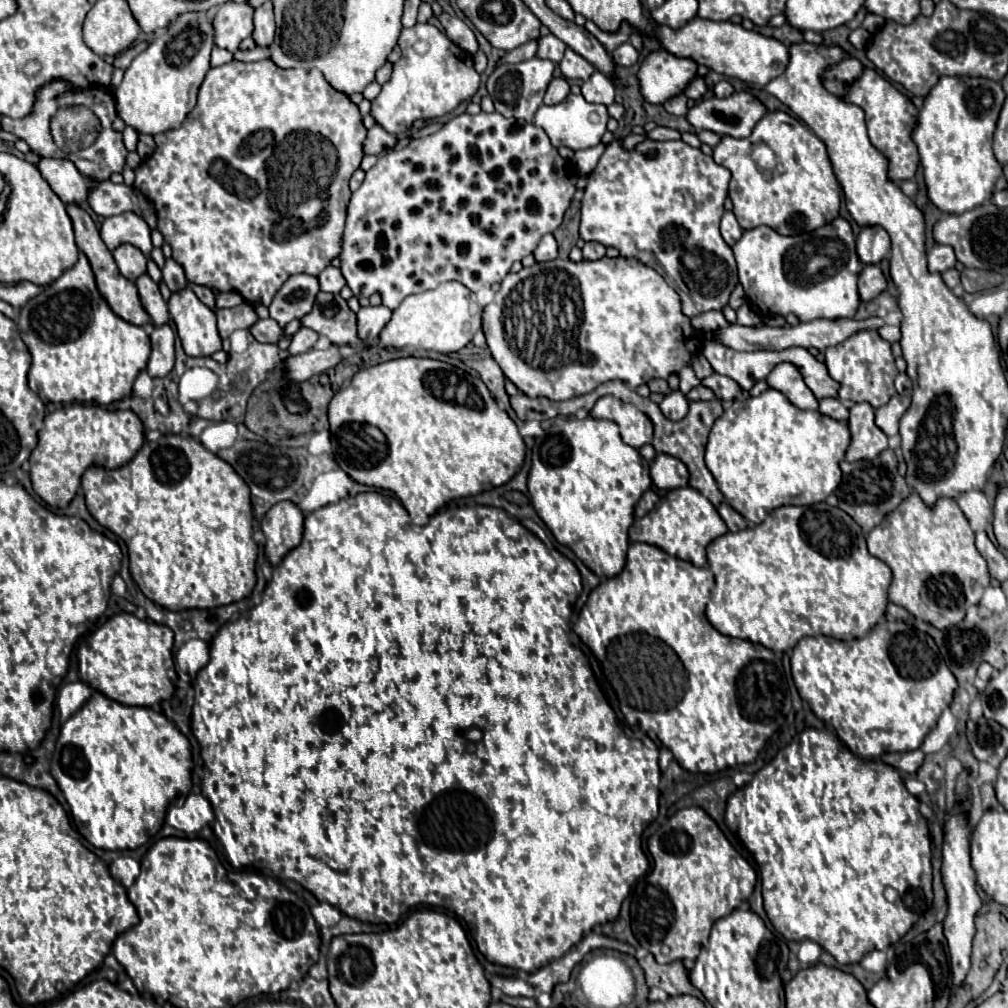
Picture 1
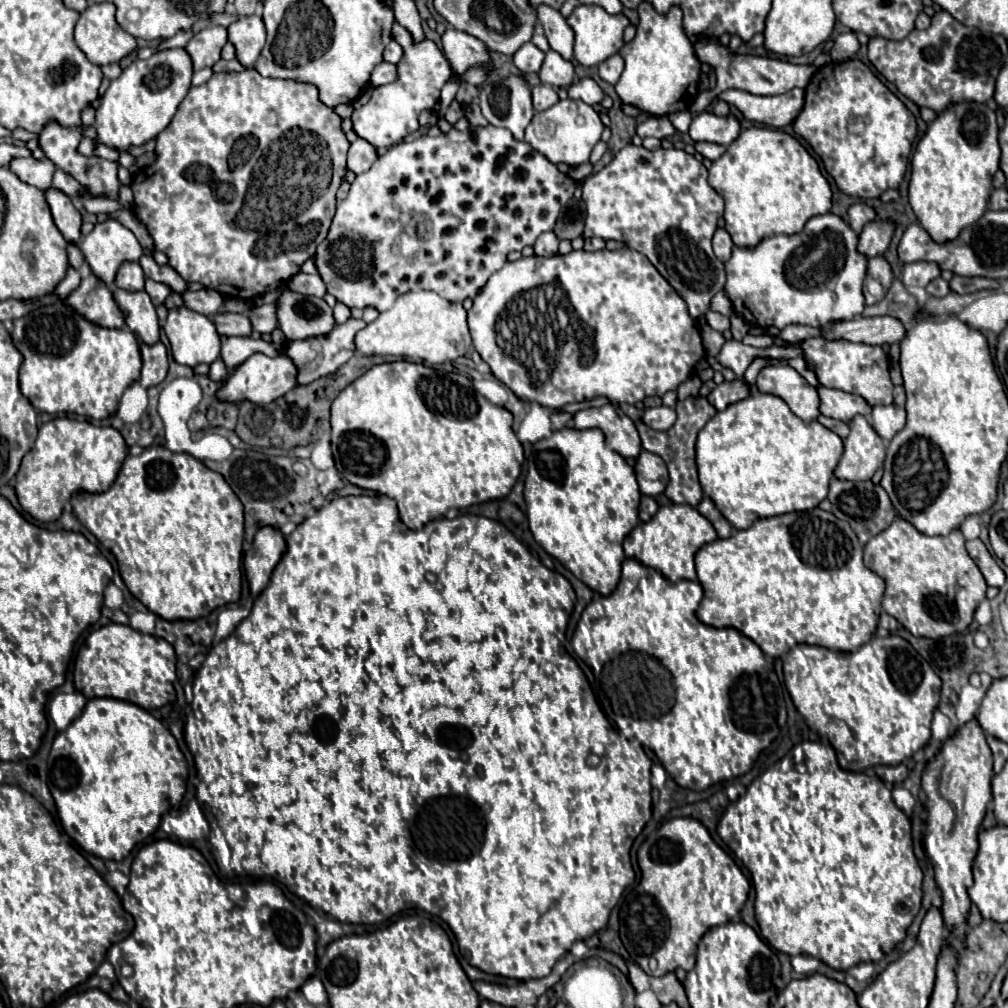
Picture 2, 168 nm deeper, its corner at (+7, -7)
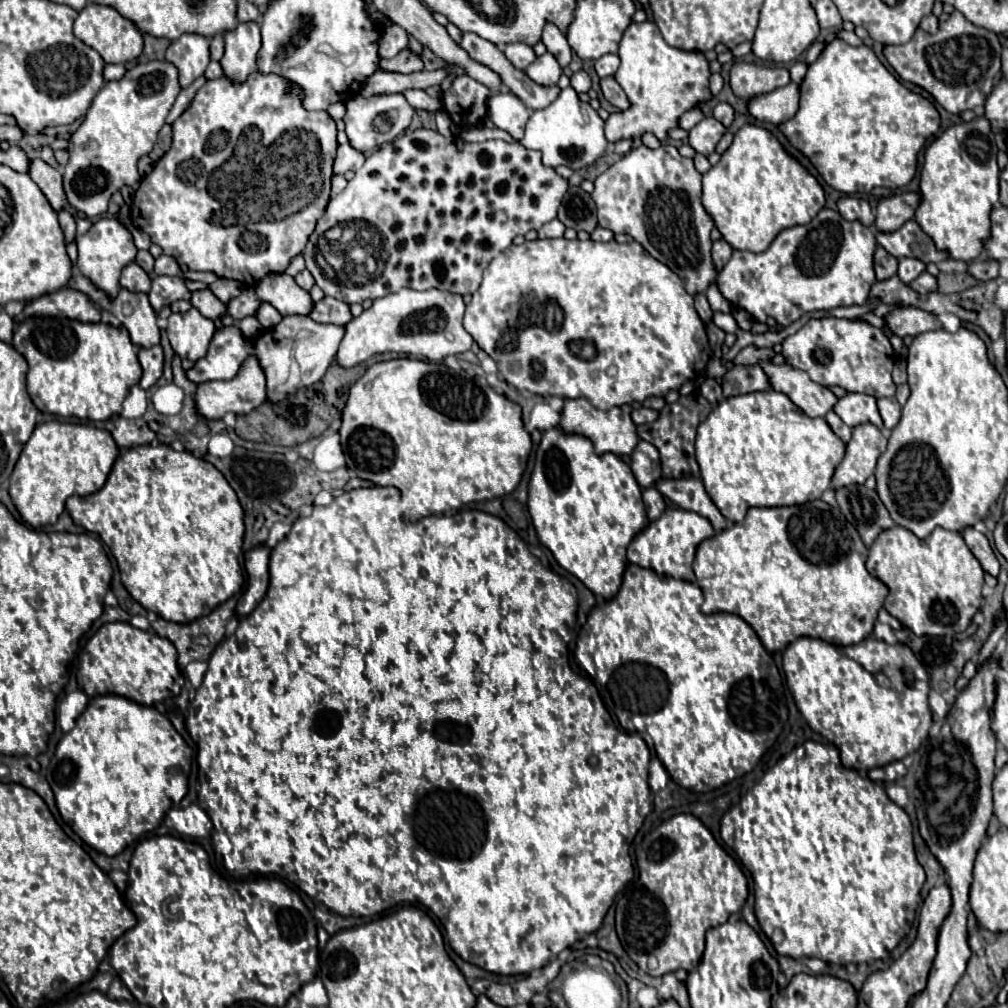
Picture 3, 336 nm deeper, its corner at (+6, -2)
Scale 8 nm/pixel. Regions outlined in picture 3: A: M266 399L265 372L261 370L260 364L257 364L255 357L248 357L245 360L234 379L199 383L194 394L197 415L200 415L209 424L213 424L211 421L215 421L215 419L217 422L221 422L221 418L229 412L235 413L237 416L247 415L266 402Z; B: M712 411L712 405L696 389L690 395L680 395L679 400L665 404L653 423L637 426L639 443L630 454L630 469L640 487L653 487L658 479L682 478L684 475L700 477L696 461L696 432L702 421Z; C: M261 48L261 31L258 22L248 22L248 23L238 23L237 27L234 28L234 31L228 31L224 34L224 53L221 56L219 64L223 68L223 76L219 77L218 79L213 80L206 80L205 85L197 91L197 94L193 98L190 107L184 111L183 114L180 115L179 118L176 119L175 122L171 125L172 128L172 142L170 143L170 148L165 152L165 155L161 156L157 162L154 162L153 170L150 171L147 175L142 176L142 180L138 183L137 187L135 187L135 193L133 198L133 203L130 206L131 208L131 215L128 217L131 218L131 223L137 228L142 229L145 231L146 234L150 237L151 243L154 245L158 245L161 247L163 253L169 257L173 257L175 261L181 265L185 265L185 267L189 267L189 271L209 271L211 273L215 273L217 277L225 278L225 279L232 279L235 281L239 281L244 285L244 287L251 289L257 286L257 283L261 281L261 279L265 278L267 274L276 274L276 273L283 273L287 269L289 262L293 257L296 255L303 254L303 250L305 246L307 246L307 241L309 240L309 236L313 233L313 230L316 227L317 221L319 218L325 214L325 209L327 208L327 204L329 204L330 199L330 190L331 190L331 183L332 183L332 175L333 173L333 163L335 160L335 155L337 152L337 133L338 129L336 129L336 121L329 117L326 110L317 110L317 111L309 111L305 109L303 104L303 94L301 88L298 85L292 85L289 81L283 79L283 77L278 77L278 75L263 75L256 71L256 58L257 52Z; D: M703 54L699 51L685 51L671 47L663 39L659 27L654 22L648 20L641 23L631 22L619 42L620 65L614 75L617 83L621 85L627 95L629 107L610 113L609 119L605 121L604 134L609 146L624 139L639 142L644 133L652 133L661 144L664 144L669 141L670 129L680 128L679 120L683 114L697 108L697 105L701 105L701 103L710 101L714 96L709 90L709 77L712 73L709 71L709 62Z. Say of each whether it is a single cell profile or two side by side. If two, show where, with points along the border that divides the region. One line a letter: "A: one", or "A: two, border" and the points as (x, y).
A: one
B: two, border (640, 440), (647, 440), (657, 450), (662, 476)
C: two, border (255, 69), (242, 82), (233, 83), (226, 76), (223, 76)
D: one

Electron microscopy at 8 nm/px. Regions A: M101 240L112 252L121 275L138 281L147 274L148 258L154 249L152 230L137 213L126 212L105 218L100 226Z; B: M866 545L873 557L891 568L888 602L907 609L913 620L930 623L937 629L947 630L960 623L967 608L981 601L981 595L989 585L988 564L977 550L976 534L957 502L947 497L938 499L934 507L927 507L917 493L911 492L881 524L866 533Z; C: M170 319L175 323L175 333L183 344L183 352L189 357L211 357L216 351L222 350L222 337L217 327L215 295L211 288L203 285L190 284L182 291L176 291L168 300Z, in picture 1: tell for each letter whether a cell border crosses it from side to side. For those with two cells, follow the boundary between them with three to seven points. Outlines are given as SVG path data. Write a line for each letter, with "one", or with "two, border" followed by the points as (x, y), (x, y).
A: two, border (112, 252), (120, 244), (129, 243), (148, 257)
B: one
C: two, border (189, 285), (191, 291), (201, 301), (215, 310)

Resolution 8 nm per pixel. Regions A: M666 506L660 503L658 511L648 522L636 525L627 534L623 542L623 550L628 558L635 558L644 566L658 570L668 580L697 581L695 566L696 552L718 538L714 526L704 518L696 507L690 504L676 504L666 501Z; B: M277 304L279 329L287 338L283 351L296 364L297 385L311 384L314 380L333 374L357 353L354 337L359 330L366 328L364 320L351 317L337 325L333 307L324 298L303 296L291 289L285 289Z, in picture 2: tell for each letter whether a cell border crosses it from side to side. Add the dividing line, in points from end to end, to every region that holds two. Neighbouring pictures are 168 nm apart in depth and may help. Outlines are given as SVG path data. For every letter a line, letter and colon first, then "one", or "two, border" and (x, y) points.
A: one
B: two, border (336, 324), (326, 335), (287, 341)

